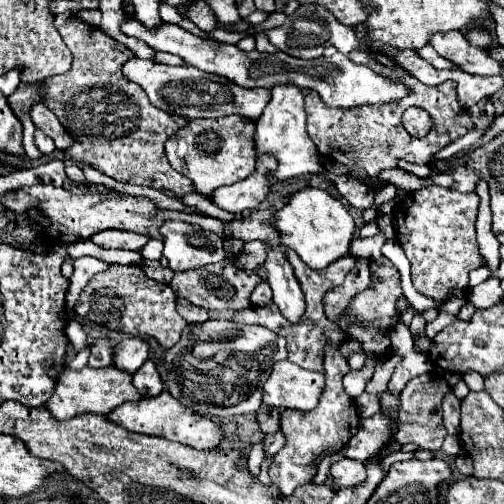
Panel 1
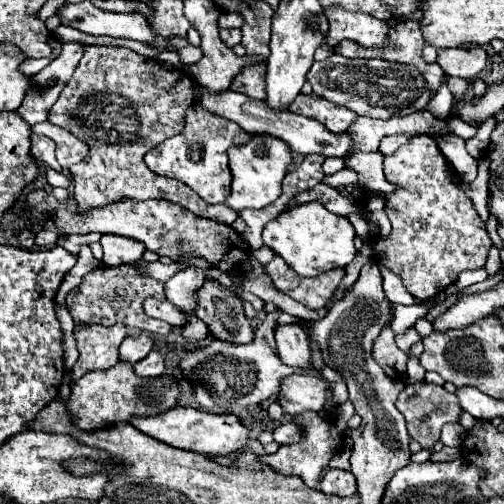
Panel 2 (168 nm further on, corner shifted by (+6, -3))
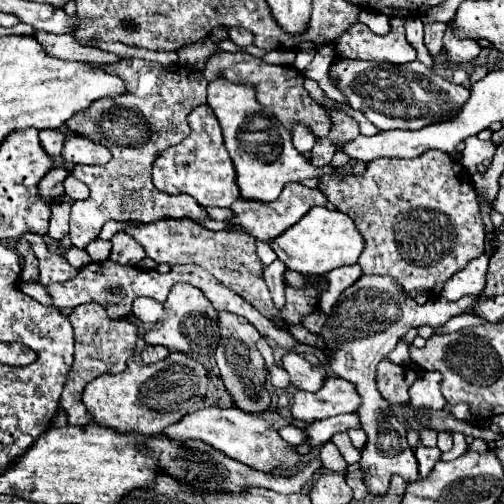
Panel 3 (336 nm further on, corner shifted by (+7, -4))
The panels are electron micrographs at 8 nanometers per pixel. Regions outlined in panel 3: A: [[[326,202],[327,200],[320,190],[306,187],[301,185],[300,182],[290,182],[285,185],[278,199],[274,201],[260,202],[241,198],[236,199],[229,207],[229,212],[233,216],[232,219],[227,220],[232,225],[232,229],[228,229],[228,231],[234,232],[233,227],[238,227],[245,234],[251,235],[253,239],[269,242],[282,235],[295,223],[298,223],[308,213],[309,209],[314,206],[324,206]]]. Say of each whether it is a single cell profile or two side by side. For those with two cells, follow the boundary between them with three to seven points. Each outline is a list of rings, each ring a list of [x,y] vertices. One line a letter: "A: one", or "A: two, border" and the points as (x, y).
A: one

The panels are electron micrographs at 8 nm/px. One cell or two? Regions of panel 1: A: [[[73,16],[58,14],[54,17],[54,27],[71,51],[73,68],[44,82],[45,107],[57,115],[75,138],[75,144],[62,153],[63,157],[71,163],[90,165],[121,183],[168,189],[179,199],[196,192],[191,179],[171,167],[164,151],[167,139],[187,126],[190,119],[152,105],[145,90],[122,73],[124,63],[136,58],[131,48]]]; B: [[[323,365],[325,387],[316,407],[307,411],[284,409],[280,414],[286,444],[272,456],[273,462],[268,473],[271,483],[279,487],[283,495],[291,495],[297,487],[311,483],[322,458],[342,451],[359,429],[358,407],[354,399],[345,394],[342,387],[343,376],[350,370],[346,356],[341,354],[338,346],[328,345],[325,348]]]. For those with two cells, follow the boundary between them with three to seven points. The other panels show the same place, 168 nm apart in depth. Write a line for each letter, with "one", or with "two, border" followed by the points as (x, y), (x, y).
A: one
B: one

